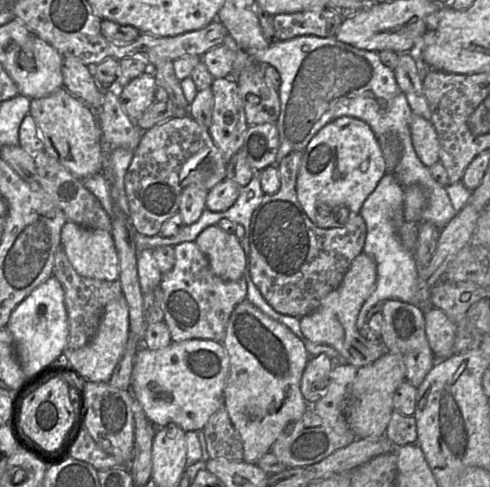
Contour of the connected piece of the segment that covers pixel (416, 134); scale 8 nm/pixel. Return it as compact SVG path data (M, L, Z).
M413 113L411 134L415 151L424 165L431 167L440 161L439 138L431 120Z

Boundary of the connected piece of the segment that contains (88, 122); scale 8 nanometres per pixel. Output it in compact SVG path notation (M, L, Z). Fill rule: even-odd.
M64 87L30 101L29 114L35 119L47 154L81 180L102 170L101 129L94 111Z

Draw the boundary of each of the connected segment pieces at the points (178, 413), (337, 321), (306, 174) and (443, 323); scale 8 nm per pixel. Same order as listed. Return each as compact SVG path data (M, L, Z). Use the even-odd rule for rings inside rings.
M190 339L171 342L167 347L158 350L140 347L133 361L130 391L155 427L175 424L185 432L202 431L210 417L224 405L224 388L228 373L229 358L222 342Z
M365 252L360 253L351 263L341 284L330 292L310 314L299 318L303 335L311 342L325 344L336 349L343 360L354 366L373 363L387 352L383 342L370 341L360 334L356 325L364 302L373 292L377 282L375 261Z
M342 116L320 129L304 150L297 177L297 197L316 226L341 227L350 212L360 212L367 197L387 173L383 152L372 128L361 119ZM336 207L343 207L337 217L333 212Z
M430 308L424 313L426 335L429 345L439 359L450 357L454 353L456 326L441 309Z

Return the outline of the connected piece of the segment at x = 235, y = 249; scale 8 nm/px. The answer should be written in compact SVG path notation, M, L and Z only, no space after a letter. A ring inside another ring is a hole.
M211 225L194 242L207 257L216 276L224 281L236 281L244 277L245 253L236 235Z

